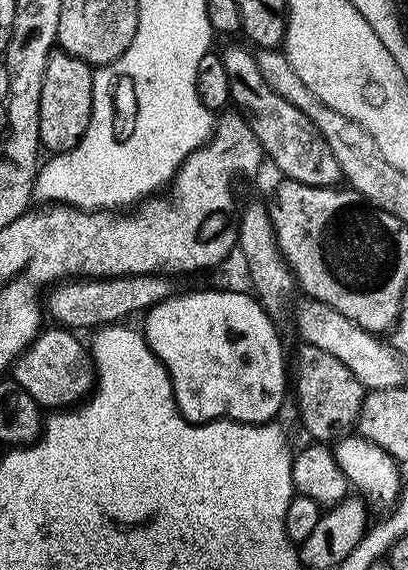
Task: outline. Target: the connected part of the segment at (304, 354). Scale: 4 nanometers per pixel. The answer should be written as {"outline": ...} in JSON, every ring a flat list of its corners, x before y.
{"outline":[[304,344,301,349,296,356,299,363,298,378,294,380,294,392,296,388,298,408,301,411,300,420,313,441,334,442,351,431,359,421,366,390,342,362,309,344]]}

